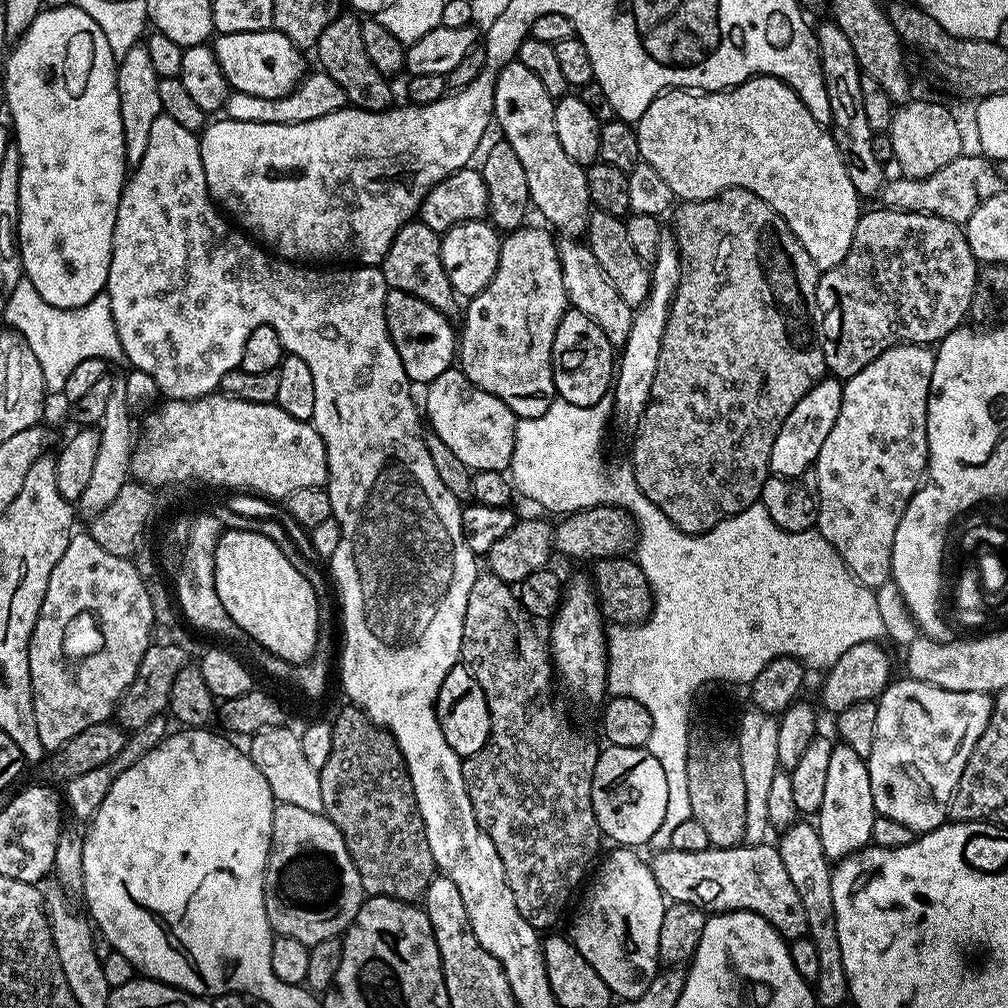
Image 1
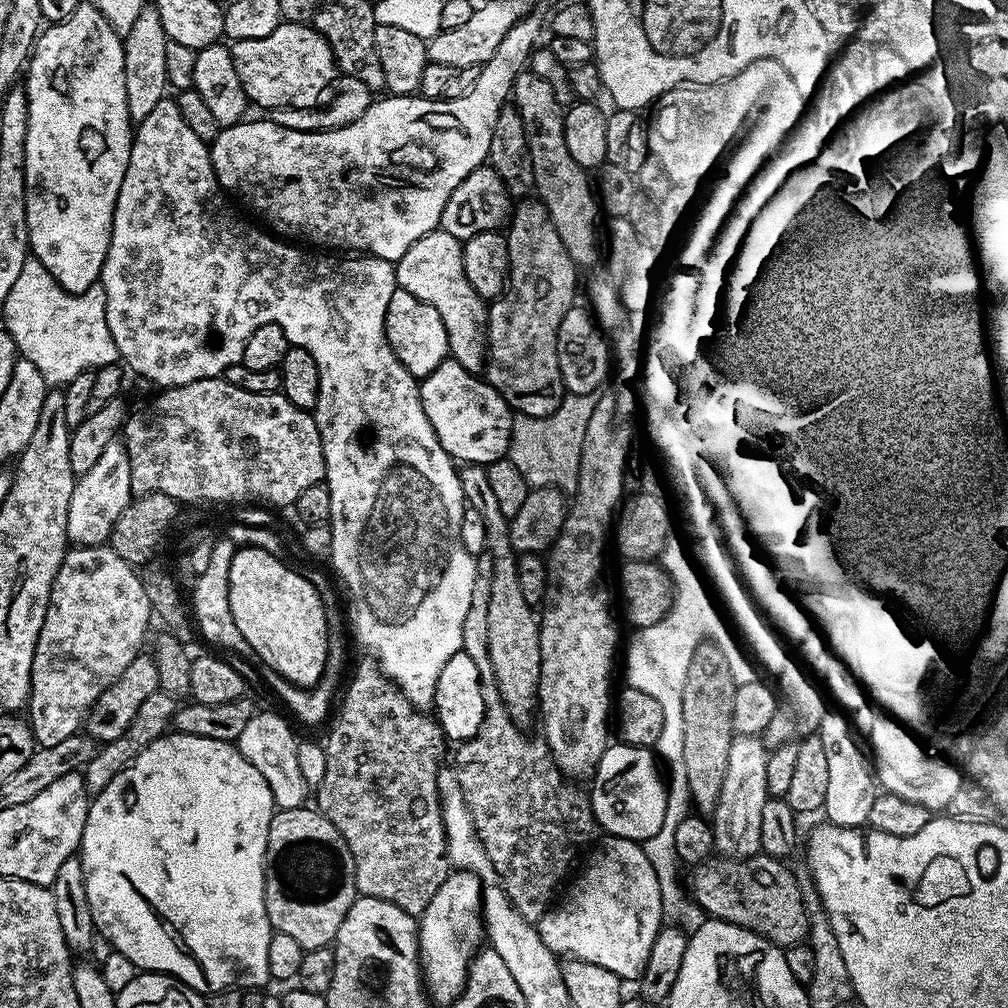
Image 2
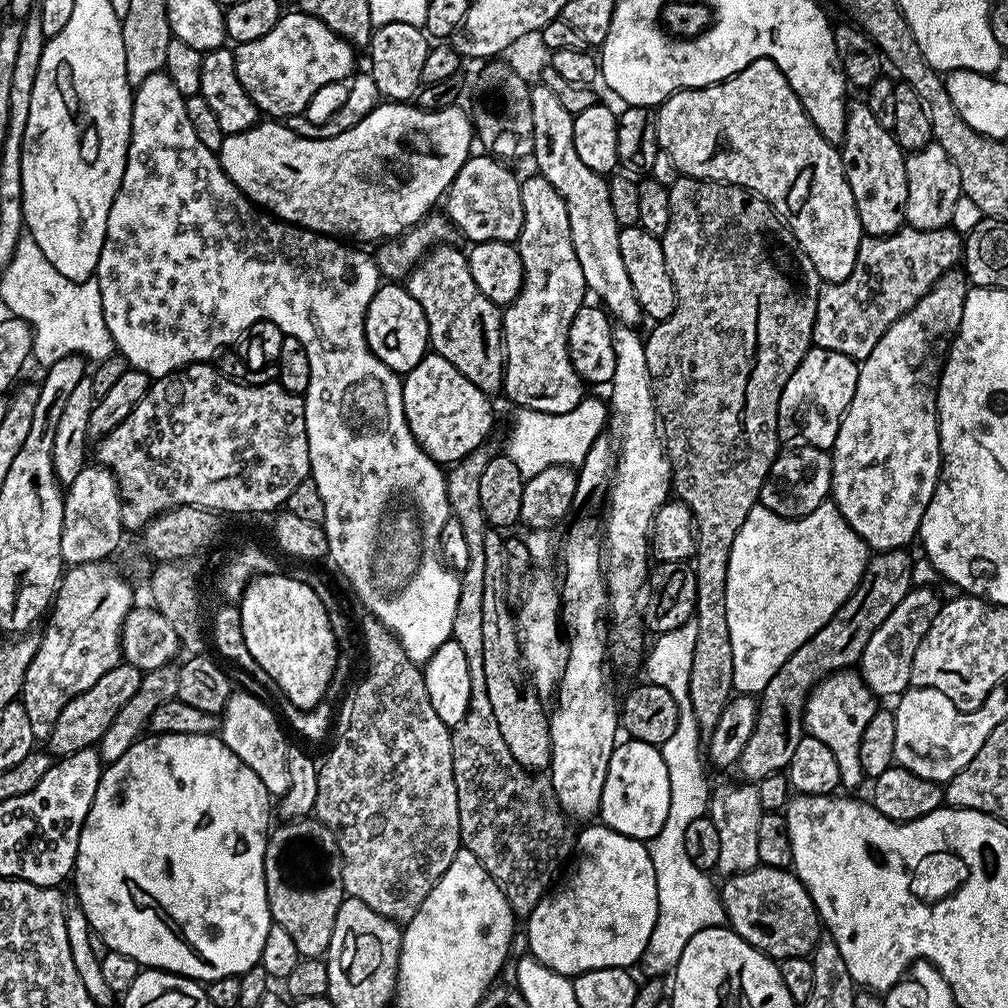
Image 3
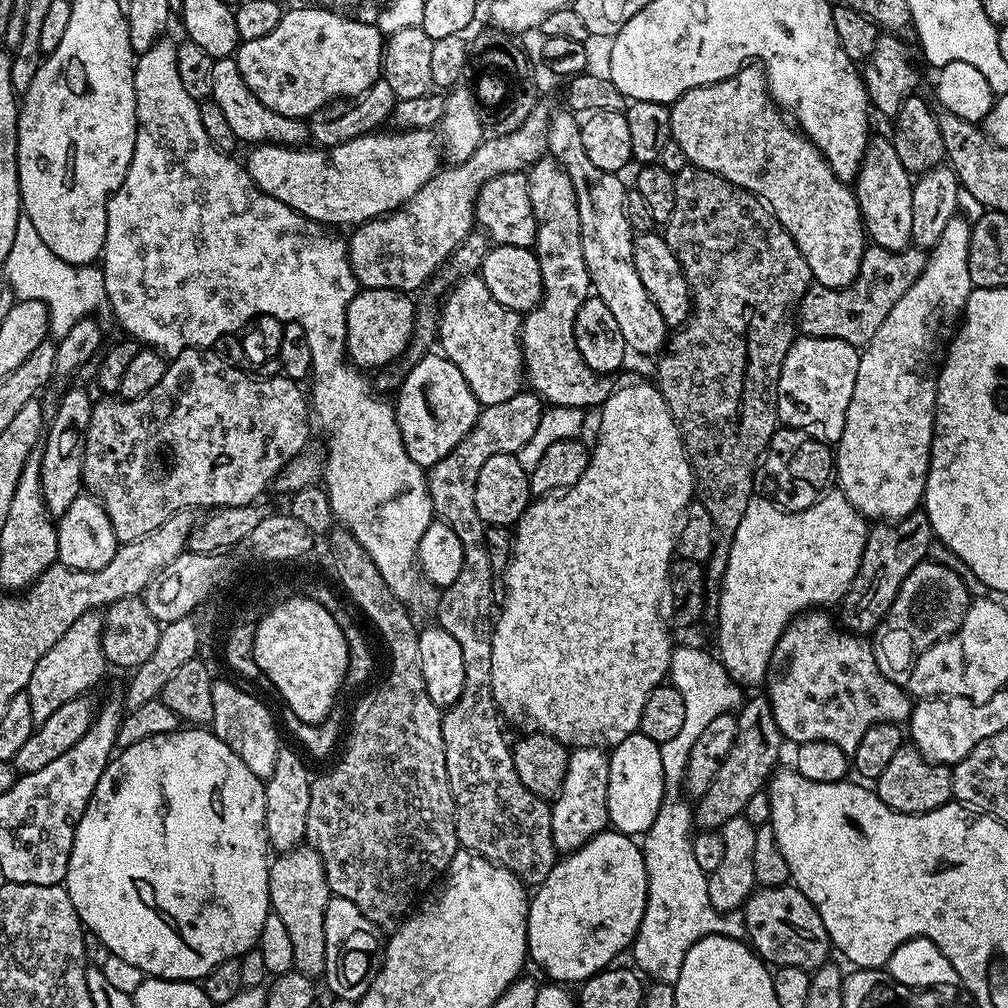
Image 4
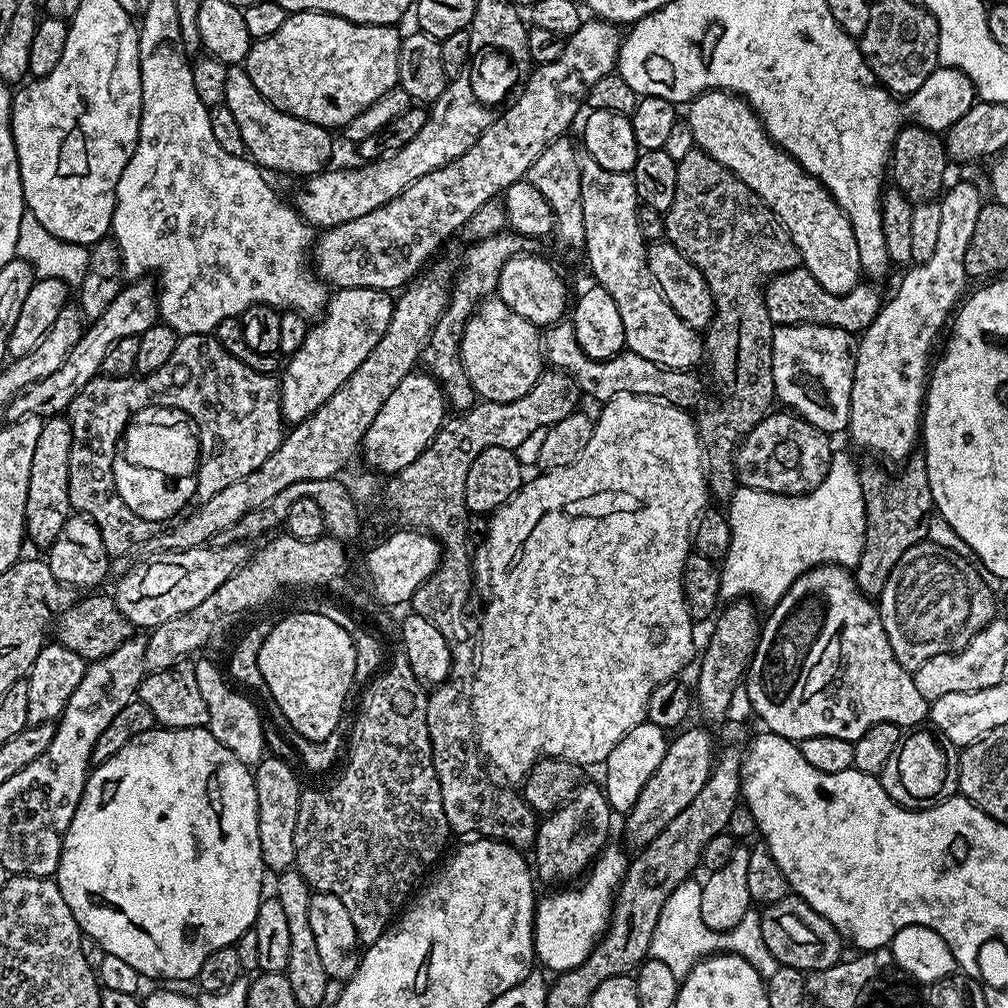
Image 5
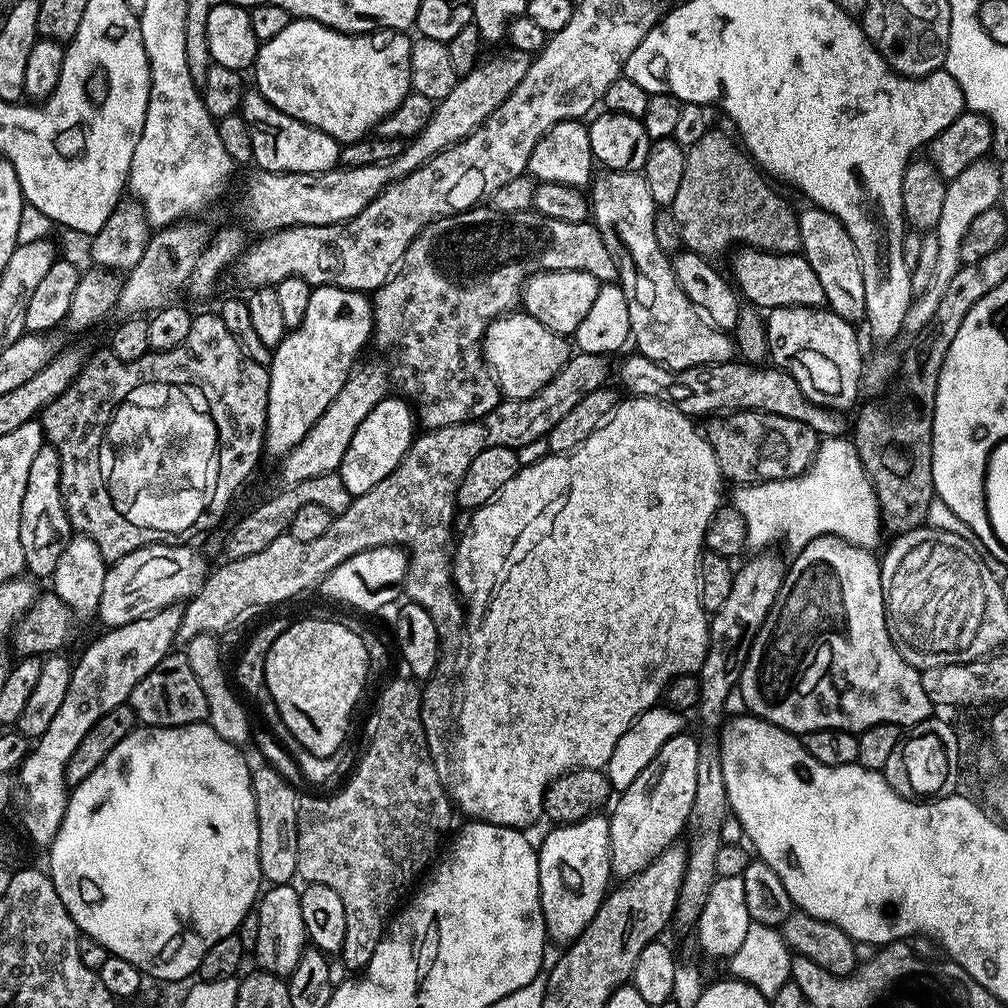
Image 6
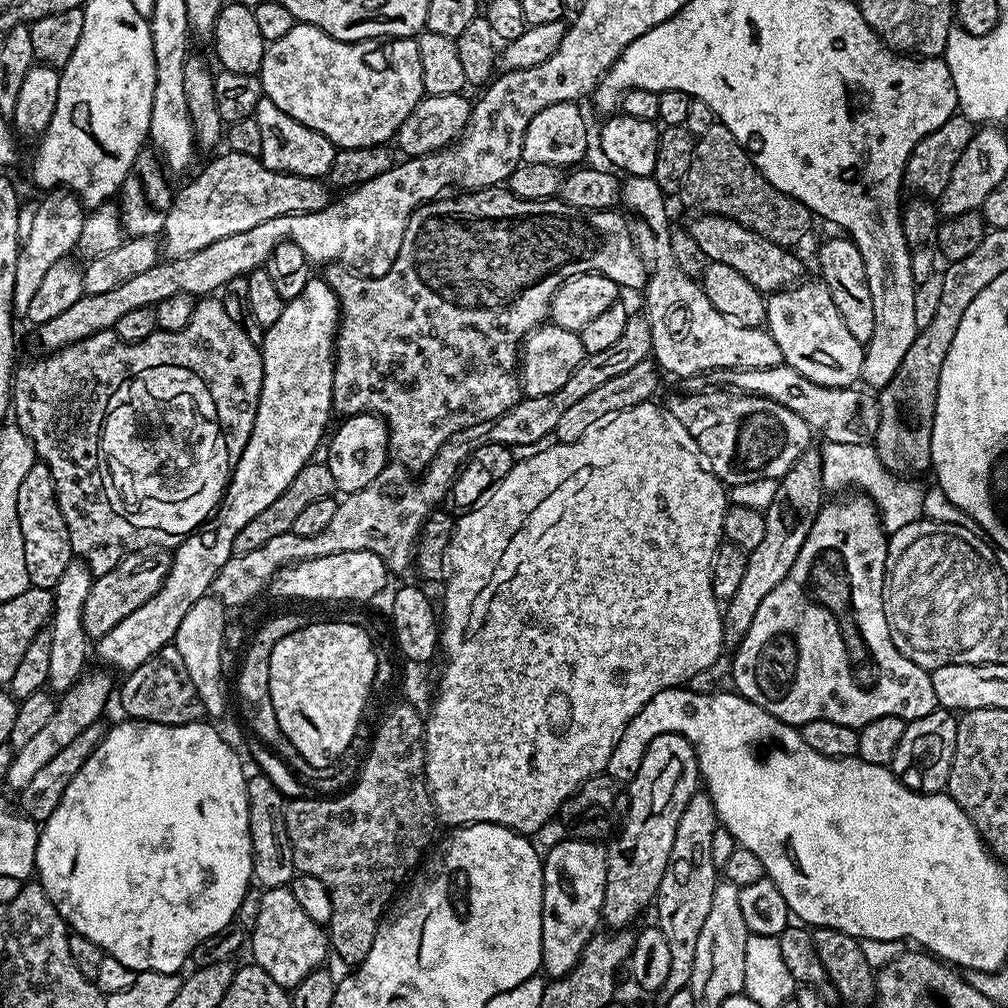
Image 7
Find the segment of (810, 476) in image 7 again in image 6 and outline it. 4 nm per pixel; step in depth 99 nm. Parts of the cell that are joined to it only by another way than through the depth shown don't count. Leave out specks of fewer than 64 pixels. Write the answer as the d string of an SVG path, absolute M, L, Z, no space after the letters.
M764 550L753 560L735 569L726 602L717 612L711 613L708 625L708 649L698 673L700 682L700 701L696 703L695 715L700 715L700 724L704 728L719 729L726 720L726 698L730 690L738 687L740 675L746 666L746 658L754 646L762 622L770 614L778 598L778 590L784 581L785 561L780 561L772 550Z

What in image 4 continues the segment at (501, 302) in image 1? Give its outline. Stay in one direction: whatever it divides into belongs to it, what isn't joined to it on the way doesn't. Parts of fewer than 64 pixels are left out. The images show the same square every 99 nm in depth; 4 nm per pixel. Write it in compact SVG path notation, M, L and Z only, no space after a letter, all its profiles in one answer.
M551 158L537 160L527 169L526 175L536 215L534 251L540 260L544 287L539 306L523 317L520 326L526 384L549 405L596 410L608 401L614 383L611 375L590 370L590 366L582 362L574 338L576 315L592 288L586 258L582 258L582 226L578 222L574 182L570 182L570 174L566 174L564 167Z

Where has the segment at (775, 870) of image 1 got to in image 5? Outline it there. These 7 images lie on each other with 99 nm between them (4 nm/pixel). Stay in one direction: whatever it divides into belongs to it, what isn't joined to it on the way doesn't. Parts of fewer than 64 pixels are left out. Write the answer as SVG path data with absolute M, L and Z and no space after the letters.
M790 894L778 902L767 905L760 912L760 921L766 950L774 954L777 965L785 964L805 974L811 974L839 964L842 959L840 931L826 918L822 918L822 914L818 914L818 910L810 907L801 896Z

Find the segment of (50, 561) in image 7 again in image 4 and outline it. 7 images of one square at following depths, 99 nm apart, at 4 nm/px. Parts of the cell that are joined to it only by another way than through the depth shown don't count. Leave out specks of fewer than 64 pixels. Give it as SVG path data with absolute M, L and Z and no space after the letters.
M71 388L67 389L69 392L65 396L59 397L56 410L51 413L50 423L42 436L42 451L39 453L42 498L46 502L46 510L54 518L66 514L66 510L70 510L70 502L82 495L84 488L84 451L94 400L82 389Z

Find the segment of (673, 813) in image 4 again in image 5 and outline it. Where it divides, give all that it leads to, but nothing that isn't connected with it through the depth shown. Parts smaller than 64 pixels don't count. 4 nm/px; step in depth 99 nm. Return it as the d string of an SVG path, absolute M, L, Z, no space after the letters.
M686 879L670 894L670 898L666 898L666 906L662 906L662 914L658 914L658 926L654 926L654 938L650 942L651 959L666 962L666 967L681 978L688 976L699 960L713 953L746 958L746 962L750 962L750 966L754 966L754 970L758 970L758 974L762 977L767 978L770 974L774 974L778 965L774 954L766 950L766 942L762 939L760 912L750 910L742 914L742 922L738 922L738 926L734 926L729 932L710 930L710 926L702 922L700 885L699 879Z

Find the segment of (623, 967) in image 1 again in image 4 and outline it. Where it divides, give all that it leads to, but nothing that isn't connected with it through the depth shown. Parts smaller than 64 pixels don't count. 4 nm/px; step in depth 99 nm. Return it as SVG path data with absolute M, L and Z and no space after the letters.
M605 830L590 838L578 850L567 853L563 858L557 859L556 864L546 874L546 878L538 885L535 885L528 901L528 955L531 963L536 963L542 971L548 975L547 979L552 982L559 982L564 986L579 985L588 981L593 975L608 968L613 963L612 960L619 952L627 953L632 947L632 941L636 938L636 932L640 929L642 914L646 910L646 898L648 897L648 868L644 865L644 849L633 837L625 832L615 830Z

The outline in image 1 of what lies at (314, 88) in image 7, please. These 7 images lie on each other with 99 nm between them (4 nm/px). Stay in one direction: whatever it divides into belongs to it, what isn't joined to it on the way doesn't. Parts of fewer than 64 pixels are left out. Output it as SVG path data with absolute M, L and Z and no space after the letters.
M269 30L250 34L219 34L211 41L218 66L226 74L226 82L233 93L245 92L248 96L257 96L260 102L281 100L289 92L296 91L296 85L304 79L305 53L296 47L286 34Z

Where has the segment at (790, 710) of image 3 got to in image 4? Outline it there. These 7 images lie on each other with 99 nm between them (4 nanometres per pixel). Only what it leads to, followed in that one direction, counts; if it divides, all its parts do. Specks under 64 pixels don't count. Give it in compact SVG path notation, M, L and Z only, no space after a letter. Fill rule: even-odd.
M923 510L914 511L895 522L877 523L868 533L862 562L858 562L858 574L854 574L854 582L839 605L839 619L843 627L857 634L869 634L875 628L879 629L888 616L890 606L894 606L894 598L898 598L898 590L902 590L902 582L906 582L906 574L929 559L928 547L931 544L934 544L932 527ZM760 694L753 700L745 699L736 721L738 734L734 738L734 746L730 746L730 754L726 754L726 758L718 766L718 774L714 774L710 790L706 790L706 794L699 797L694 804L695 823L704 830L718 830L730 818L741 815L750 798L762 791L781 763L780 727L772 713L772 703L768 701L767 695Z

